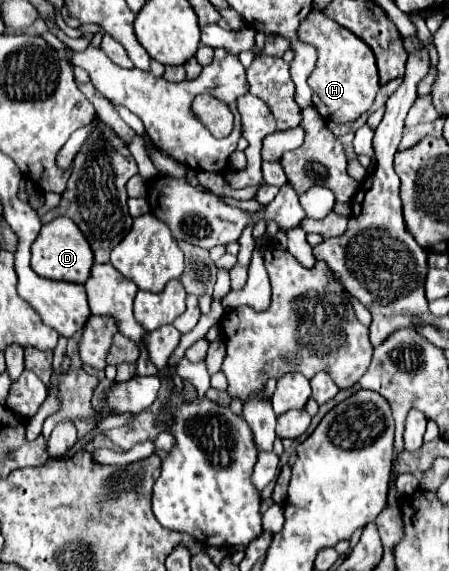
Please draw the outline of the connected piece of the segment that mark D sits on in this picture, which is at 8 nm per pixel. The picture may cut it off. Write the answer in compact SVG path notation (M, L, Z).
M57 217L51 223L41 227L39 237L31 245L31 269L45 279L57 279L57 281L71 281L71 283L85 283L91 275L93 265L93 251L79 231L79 227L65 217Z

